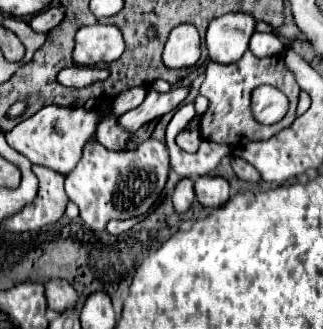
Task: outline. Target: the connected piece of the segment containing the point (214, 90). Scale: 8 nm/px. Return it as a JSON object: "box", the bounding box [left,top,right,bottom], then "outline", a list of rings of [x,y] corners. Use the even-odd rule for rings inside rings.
{"box":[199,52,299,148],"outline":[[[245,52],[245,56],[235,62],[235,64],[219,64],[219,62],[209,62],[207,72],[205,72],[205,82],[201,84],[201,94],[209,98],[209,110],[201,116],[199,132],[203,138],[213,140],[217,144],[229,144],[233,148],[241,148],[249,142],[259,142],[275,136],[279,130],[287,128],[295,120],[295,108],[297,108],[297,96],[299,96],[299,86],[295,82],[295,76],[291,70],[287,70],[283,56],[269,56],[269,58],[257,58],[251,52]],[[269,84],[281,90],[289,98],[289,110],[285,118],[281,118],[275,124],[261,124],[255,120],[251,106],[249,106],[249,94],[253,88]]]}

